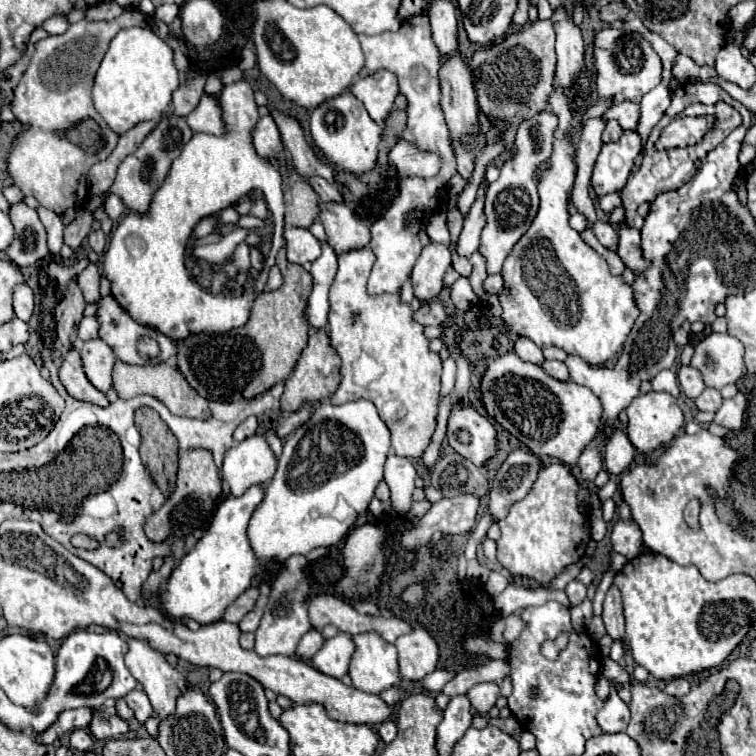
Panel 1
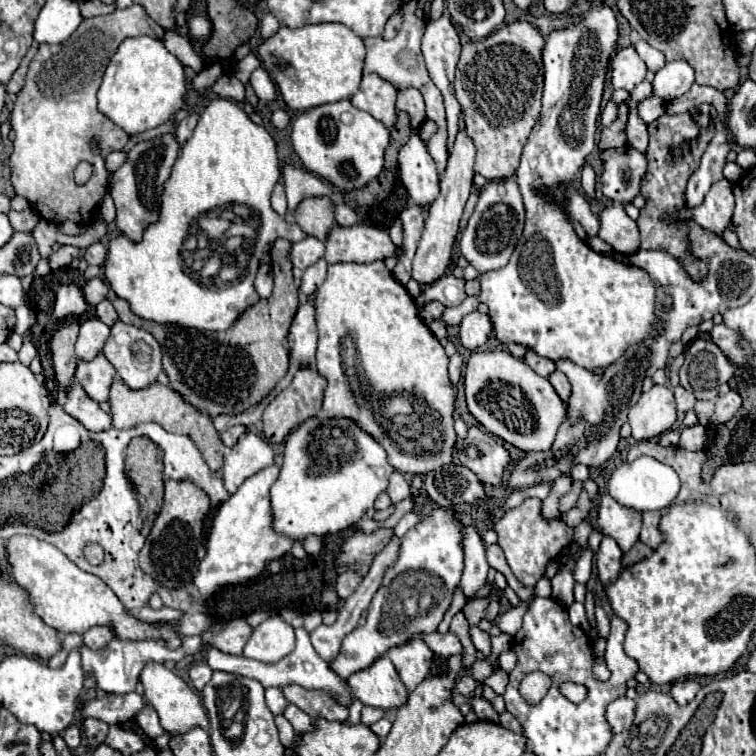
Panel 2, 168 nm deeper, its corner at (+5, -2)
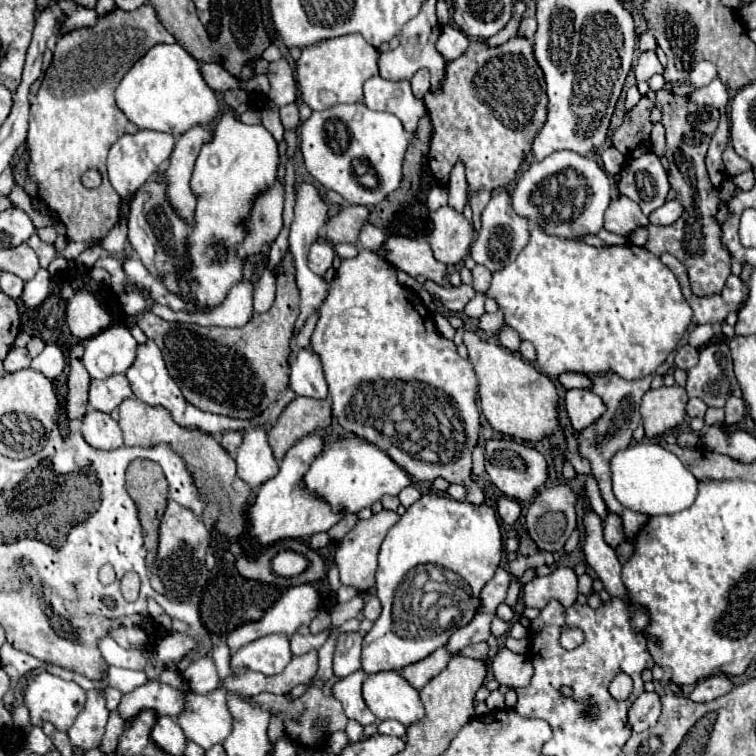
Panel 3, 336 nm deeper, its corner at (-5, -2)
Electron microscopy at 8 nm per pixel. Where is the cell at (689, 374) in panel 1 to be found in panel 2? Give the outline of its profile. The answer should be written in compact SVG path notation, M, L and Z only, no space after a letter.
M681 385L673 391L675 393L675 407L677 407L677 411L689 411L689 409L693 409L693 405L695 405L695 395L691 393L691 391L687 391L687 389L683 389Z

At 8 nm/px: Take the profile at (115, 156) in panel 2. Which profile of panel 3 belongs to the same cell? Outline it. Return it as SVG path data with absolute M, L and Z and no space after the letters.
M139 129L135 135L121 137L111 147L107 157L107 172L113 189L121 197L121 209L119 209L121 221L125 221L129 215L129 195L135 193L151 175L159 171L159 167L169 159L173 147L175 147L175 137L171 133L157 133L145 129Z

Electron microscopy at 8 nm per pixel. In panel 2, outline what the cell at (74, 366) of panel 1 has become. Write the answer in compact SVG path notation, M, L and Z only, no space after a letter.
M73 383L65 393L63 411L89 431L107 431L111 427L111 415L101 411L101 407L93 399L89 399L77 383Z

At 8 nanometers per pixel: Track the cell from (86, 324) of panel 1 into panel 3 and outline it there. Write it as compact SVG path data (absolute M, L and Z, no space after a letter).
M111 325L101 333L83 341L83 365L95 379L105 379L115 373L125 373L135 359L137 341L123 325Z

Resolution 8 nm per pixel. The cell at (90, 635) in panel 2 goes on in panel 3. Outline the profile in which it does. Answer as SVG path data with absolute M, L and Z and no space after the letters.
M103 687L89 689L85 709L77 715L77 721L67 731L71 743L85 751L97 747L105 733L107 717L109 717L109 709L107 709L107 703L103 697Z

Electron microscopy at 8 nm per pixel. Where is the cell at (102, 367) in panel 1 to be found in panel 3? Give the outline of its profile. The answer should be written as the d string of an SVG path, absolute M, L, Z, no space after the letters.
M123 373L111 375L107 379L91 379L89 387L89 405L93 409L111 413L125 397L131 397L133 391L129 387L129 381Z

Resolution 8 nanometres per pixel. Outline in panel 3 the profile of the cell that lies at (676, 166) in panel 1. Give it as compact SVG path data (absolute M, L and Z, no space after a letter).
M657 91L657 105L663 109L661 123L665 125L665 135L667 135L665 157L669 161L669 183L683 205L683 213L675 223L667 227L647 225L649 241L645 243L645 249L657 257L661 253L675 255L687 267L693 293L699 297L715 295L723 289L729 277L729 261L731 261L731 253L721 241L721 227L715 221L719 195L717 189L711 187L705 169L705 155L709 141L719 123L719 111L709 107L699 107L691 103L687 97L675 97L669 95L667 91Z

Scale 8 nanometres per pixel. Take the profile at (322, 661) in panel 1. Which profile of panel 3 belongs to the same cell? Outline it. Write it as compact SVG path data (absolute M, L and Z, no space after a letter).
M423 495L417 503L413 503L407 509L407 513L399 519L399 523L391 527L379 551L377 597L383 605L383 611L379 619L373 623L373 629L363 637L363 655L361 655L363 671L367 675L391 669L399 671L401 667L421 661L429 653L445 645L459 627L467 625L473 619L479 605L479 591L487 583L487 579L491 579L491 575L495 573L501 561L501 551L503 547L501 547L499 519L493 507L473 505L467 501L455 501L451 497L439 495Z

